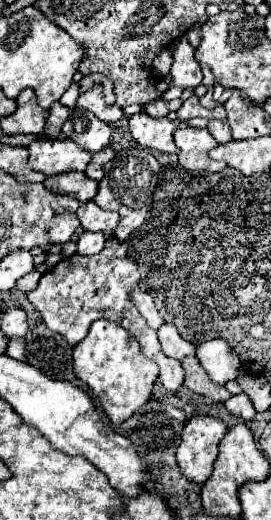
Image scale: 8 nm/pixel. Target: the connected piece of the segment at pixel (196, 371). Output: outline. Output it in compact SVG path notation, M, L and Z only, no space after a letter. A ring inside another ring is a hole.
M186 357L186 359L182 361L182 367L184 367L184 371L186 371L184 385L186 385L190 391L194 391L194 393L198 393L198 395L206 395L206 397L210 397L210 399L214 399L214 401L226 401L226 399L230 397L230 393L228 393L226 387L216 385L216 383L208 377L208 373L204 371L204 367L198 363L196 357Z

